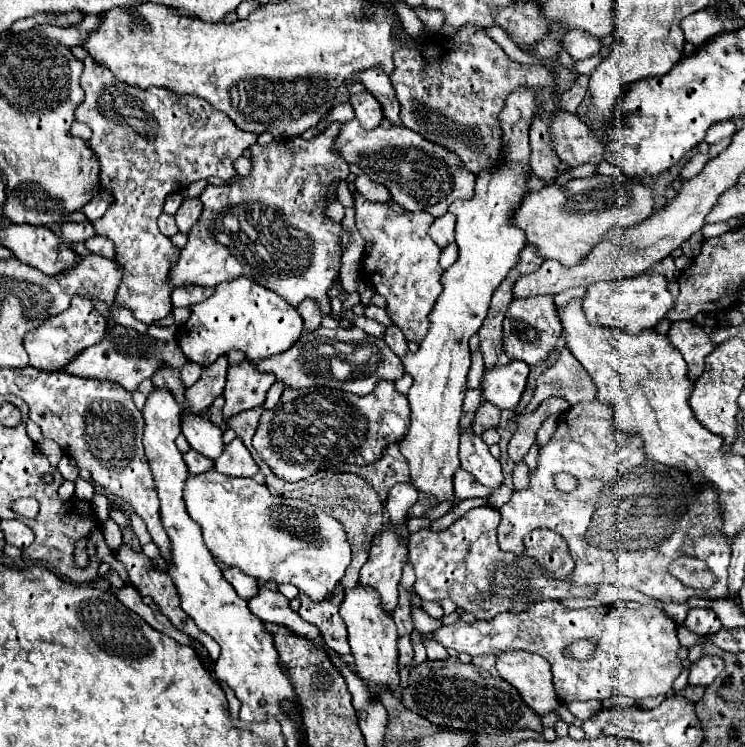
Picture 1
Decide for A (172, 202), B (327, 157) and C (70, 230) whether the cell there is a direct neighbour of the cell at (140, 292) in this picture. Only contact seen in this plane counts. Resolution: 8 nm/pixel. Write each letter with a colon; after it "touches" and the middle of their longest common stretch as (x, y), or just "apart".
A: touches (166, 197)
B: touches (171, 268)
C: touches (93, 227)

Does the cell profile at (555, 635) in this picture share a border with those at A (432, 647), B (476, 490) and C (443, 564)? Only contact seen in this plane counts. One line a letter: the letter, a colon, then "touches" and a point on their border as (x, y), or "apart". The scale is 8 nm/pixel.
A: touches (436, 640)
B: apart
C: touches (520, 611)

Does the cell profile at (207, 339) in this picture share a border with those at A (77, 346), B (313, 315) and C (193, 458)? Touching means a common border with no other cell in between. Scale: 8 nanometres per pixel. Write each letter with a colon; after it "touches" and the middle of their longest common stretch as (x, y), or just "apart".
A: apart
B: touches (301, 317)
C: apart

